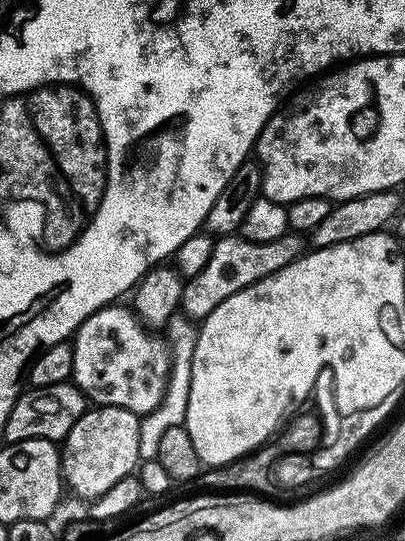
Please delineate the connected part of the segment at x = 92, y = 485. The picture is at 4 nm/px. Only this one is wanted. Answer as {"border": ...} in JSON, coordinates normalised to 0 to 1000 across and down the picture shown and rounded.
{"border":[[[230,750],[153,815],[153,882],[198,922],[249,922],[291,889],[319,884],[348,854],[348,769],[299,752]]]}

